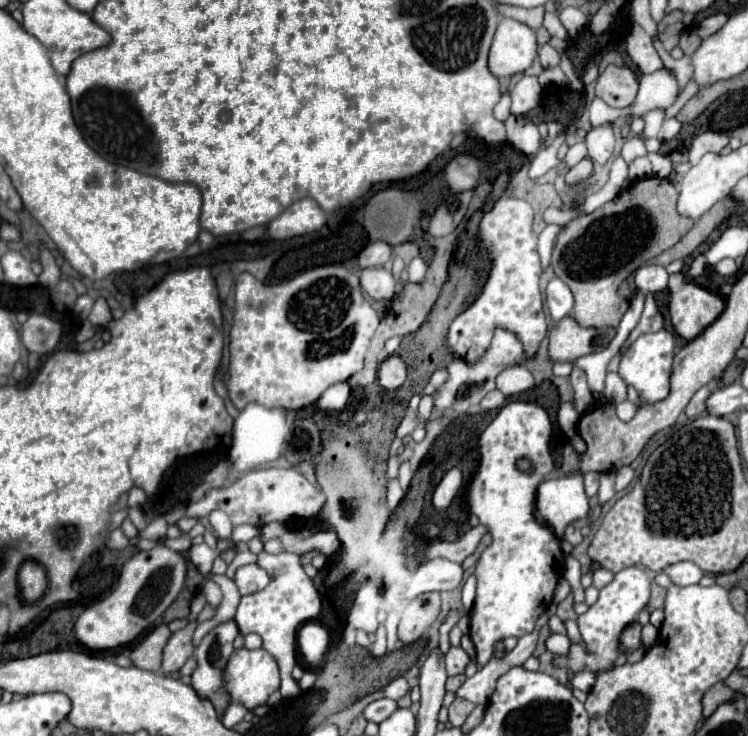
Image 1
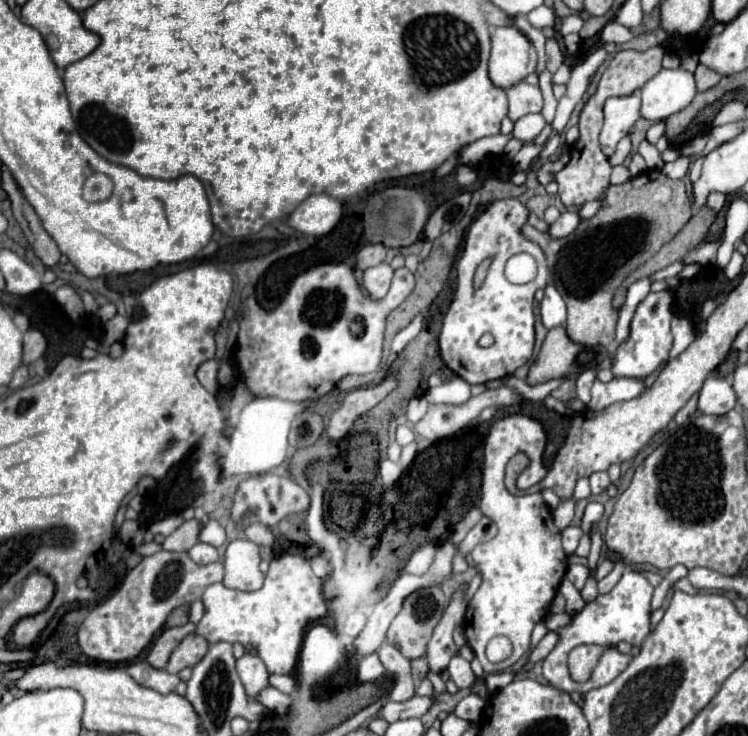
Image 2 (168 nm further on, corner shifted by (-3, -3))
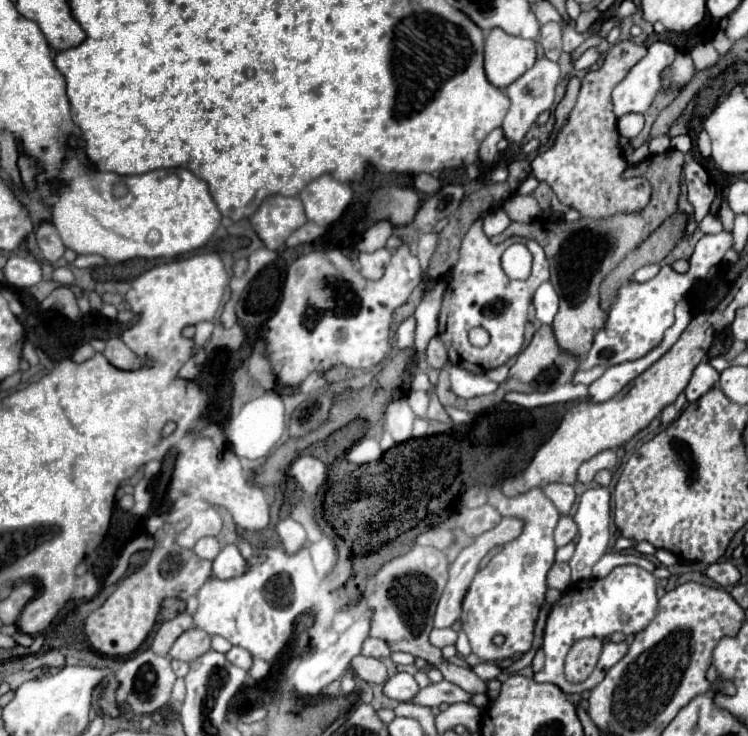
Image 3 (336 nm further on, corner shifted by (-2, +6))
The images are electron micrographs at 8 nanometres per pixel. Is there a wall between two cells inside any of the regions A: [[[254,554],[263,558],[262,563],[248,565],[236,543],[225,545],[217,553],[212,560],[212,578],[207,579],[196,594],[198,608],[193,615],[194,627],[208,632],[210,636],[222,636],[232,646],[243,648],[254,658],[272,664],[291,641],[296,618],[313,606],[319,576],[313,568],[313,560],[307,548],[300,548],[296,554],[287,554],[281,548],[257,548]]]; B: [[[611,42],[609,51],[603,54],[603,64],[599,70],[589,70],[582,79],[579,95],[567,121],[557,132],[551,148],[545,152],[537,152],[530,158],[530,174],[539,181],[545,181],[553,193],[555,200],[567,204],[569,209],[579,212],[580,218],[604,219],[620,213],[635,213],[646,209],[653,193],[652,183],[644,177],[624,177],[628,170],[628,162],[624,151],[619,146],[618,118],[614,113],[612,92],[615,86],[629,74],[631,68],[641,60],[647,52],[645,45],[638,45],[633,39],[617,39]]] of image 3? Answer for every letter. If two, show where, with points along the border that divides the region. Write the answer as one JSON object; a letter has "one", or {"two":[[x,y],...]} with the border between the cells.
{"A":{"two":[[248,565],[238,575],[228,578],[212,577]]},"B":"one"}

